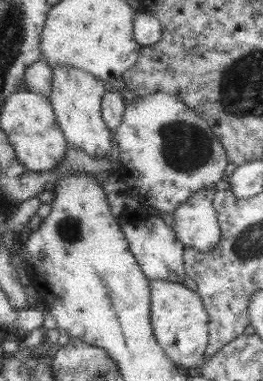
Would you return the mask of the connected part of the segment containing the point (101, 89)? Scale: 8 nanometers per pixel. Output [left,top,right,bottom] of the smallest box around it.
[50,67,114,157]

